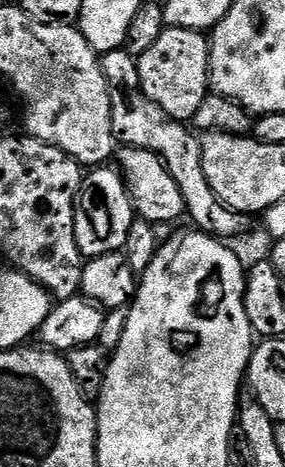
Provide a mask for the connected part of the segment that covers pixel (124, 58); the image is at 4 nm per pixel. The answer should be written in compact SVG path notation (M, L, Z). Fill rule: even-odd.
M124 48L101 55L102 71L110 89L110 112L115 139L123 147L134 146L137 150L156 152L168 168L172 180L184 196L186 214L195 222L197 229L219 240L231 240L250 230L251 215L241 214L228 208L212 192L202 171L202 143L199 135L189 125L175 122L153 106L138 88L138 60Z

